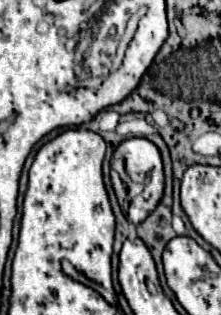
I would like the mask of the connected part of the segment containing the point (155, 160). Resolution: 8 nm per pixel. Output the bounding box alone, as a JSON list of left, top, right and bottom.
[114,137,164,223]

